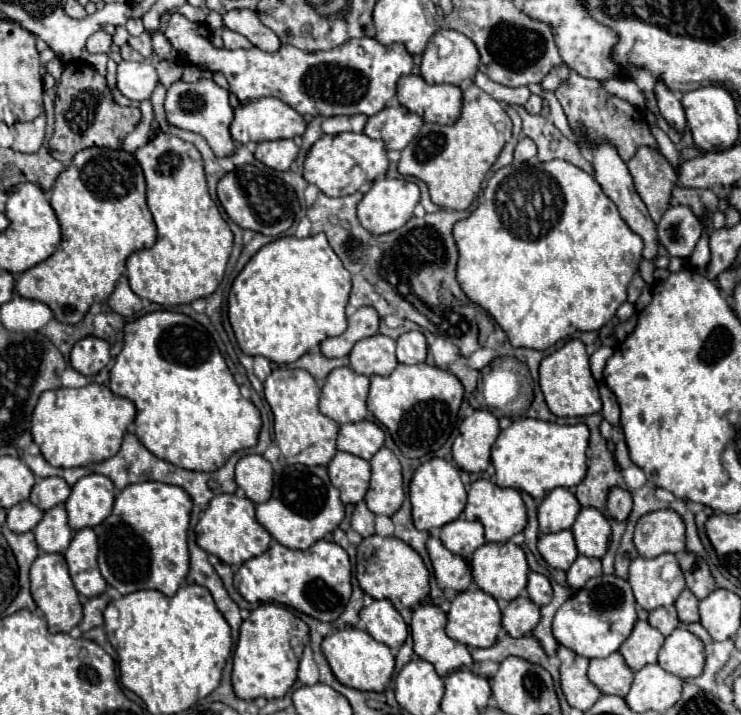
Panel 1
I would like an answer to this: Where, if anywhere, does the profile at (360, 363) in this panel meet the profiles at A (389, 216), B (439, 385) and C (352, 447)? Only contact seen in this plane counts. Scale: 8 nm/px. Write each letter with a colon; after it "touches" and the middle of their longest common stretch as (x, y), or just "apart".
A: apart
B: touches (384, 375)
C: apart

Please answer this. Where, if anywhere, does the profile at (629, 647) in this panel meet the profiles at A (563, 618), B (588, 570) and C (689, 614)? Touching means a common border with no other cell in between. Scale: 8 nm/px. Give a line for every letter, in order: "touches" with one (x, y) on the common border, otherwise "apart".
A: touches (628, 635)
B: apart
C: apart

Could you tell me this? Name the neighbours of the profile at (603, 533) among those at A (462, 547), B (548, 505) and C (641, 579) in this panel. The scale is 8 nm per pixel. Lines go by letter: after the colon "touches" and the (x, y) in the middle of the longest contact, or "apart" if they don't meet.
A: apart
B: touches (576, 517)
C: apart

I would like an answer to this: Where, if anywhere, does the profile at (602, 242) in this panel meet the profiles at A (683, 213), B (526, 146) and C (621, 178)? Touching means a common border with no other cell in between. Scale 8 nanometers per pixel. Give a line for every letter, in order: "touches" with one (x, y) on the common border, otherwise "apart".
A: apart
B: touches (526, 161)
C: touches (619, 214)

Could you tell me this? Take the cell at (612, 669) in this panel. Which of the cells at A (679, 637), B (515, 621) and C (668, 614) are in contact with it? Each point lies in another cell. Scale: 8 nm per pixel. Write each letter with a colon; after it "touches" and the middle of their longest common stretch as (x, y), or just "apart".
A: apart
B: apart
C: apart

